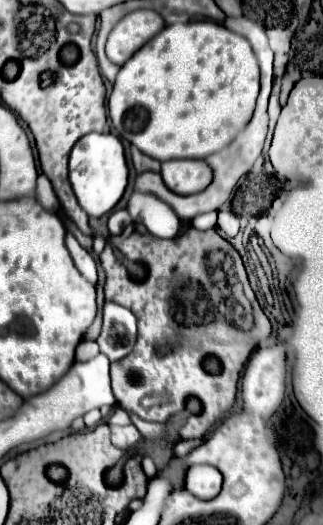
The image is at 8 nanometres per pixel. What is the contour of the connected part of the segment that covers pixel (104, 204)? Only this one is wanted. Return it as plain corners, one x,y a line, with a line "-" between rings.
112,133
84,135
70,153
70,183
88,217
102,217
112,211
128,185
128,165
120,139

